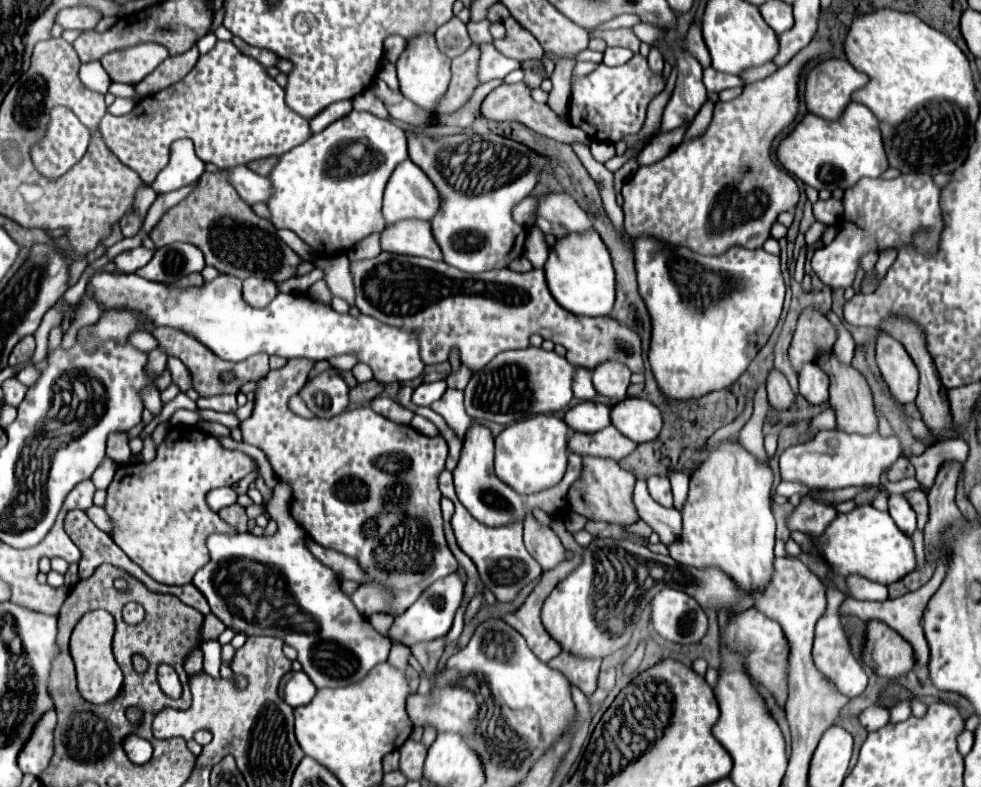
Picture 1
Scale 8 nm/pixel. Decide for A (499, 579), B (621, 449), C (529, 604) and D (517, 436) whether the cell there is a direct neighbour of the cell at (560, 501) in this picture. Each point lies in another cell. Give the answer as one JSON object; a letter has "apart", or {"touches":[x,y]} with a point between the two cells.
{"A":{"touches":[471,513]},"B":{"touches":[576,453]},"C":{"touches":[556,517]},"D":{"touches":[512,487]}}

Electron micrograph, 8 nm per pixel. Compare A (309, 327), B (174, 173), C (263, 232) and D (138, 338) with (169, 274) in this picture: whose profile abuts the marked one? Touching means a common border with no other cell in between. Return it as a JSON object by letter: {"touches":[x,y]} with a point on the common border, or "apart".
{"A":{"touches":[153,280]},"B":"apart","C":{"touches":[187,243]},"D":"apart"}

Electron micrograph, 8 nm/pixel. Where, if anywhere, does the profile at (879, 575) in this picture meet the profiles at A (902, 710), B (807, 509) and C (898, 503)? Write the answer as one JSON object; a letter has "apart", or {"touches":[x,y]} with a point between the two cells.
{"A":"apart","B":{"touches":[827,526]},"C":{"touches":[897,525]}}

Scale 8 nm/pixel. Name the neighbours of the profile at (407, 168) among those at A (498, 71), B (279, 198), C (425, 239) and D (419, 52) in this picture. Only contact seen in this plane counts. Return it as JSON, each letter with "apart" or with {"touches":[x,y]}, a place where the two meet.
{"A":"apart","B":{"touches":[386,187]},"C":{"touches":[406,219]},"D":"apart"}

